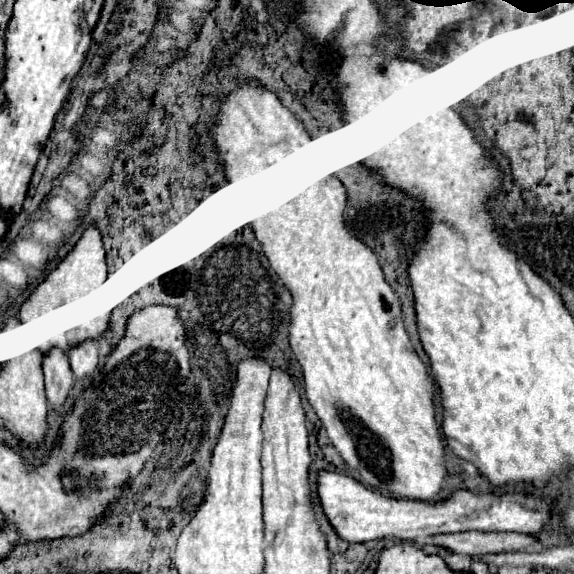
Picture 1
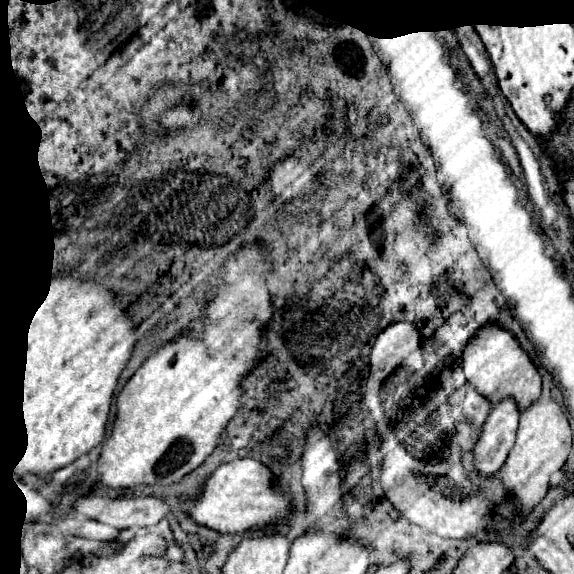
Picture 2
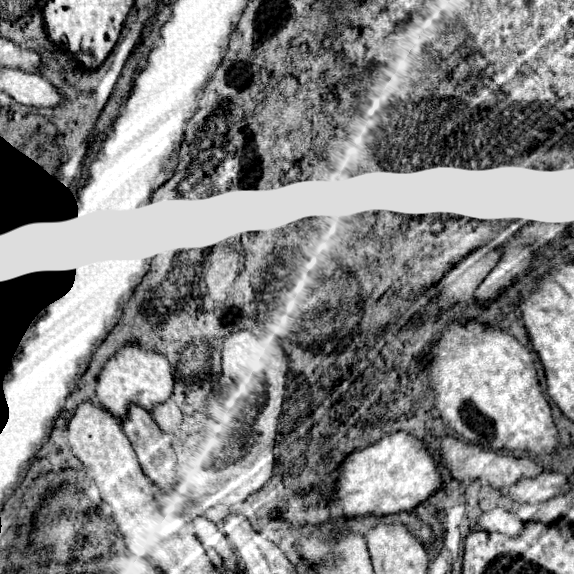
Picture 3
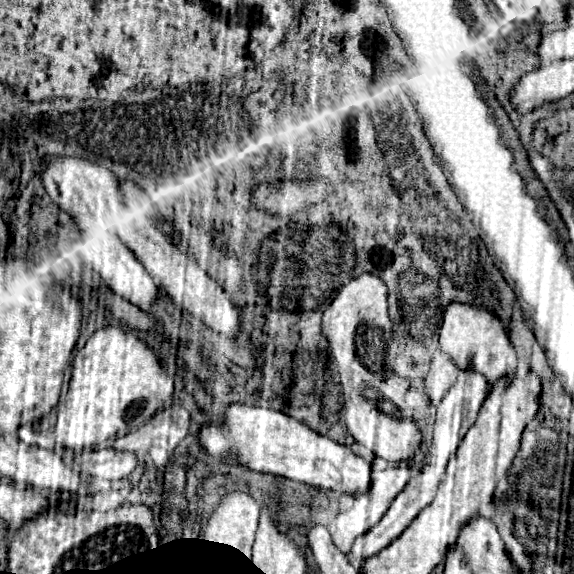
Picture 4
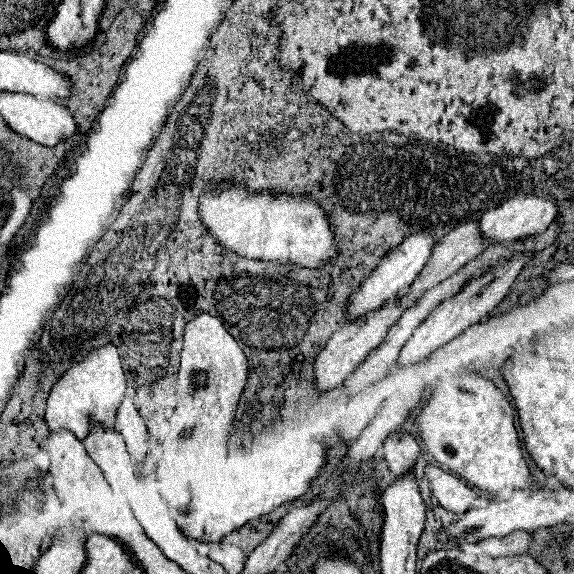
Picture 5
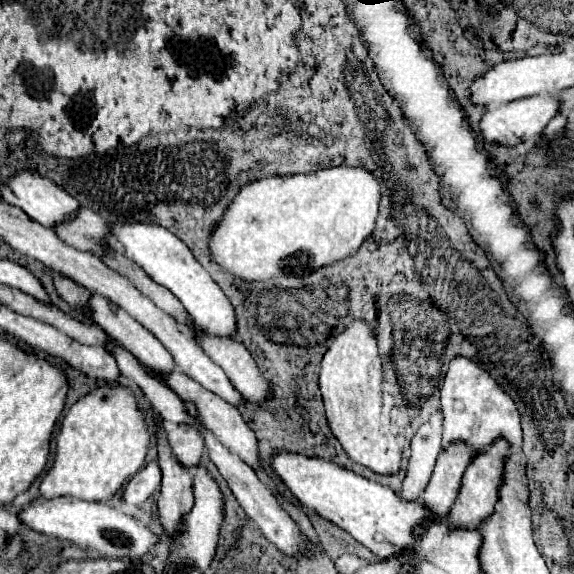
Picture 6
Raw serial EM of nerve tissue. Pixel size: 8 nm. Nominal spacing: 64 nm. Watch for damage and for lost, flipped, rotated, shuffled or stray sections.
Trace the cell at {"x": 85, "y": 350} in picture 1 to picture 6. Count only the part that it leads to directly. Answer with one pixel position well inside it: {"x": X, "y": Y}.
{"x": 425, "y": 446}

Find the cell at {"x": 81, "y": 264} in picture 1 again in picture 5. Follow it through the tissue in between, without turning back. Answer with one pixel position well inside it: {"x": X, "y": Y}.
{"x": 87, "y": 397}

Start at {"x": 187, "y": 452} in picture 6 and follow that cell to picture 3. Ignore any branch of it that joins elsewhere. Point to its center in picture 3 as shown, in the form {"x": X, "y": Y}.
{"x": 463, "y": 461}

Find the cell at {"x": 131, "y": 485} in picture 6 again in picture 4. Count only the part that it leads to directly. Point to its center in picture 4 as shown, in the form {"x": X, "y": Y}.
{"x": 112, "y": 464}

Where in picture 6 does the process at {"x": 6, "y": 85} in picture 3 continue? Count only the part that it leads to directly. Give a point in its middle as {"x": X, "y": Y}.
{"x": 515, "y": 122}

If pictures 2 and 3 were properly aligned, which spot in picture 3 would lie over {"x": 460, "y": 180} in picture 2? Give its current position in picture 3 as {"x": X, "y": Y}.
{"x": 161, "y": 136}

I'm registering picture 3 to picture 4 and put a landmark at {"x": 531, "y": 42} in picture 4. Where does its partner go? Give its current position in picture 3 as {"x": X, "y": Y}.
{"x": 65, "y": 59}

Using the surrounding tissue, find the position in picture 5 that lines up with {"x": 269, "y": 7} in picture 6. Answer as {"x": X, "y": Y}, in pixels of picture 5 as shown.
{"x": 297, "y": 10}

